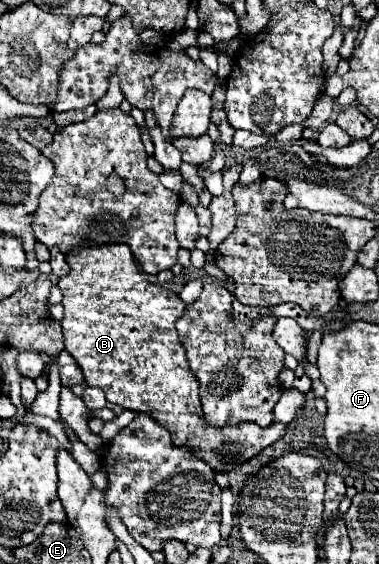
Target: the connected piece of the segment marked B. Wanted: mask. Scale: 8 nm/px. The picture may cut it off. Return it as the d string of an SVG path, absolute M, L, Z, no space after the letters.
M105 245L105 247L83 247L75 249L67 255L67 263L71 267L69 275L59 279L59 289L63 293L65 315L61 319L65 349L79 363L85 383L89 387L99 387L105 391L109 403L115 403L123 409L135 413L147 413L151 419L161 423L173 439L173 445L189 447L199 459L203 459L213 471L223 473L229 467L247 463L253 455L259 455L265 447L273 445L277 439L285 435L285 423L273 423L269 427L259 427L255 423L241 423L235 427L211 427L201 411L199 401L199 383L191 369L187 367L185 349L181 345L179 333L175 329L175 321L185 313L185 303L173 291L153 285L145 281L139 273L129 245Z

